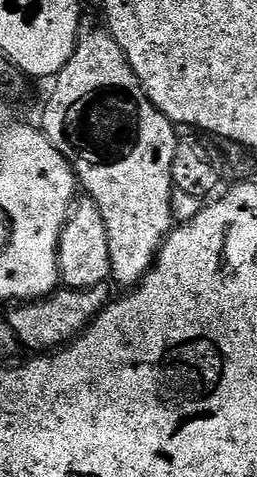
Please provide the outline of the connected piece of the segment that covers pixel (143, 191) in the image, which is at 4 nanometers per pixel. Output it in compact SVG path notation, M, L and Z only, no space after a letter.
M81 25L80 35L76 37L74 52L70 56L68 63L56 75L54 85L56 87L53 88L52 95L49 96L48 103L44 106L44 126L42 125L42 132L48 137L50 144L54 144L56 151L66 159L69 166L76 171L77 183L82 187L83 193L92 199L92 203L98 208L98 212L102 216L104 227L106 228L106 240L110 244L111 281L113 283L116 281L120 286L128 286L124 288L135 288L148 275L149 270L156 265L156 256L160 252L160 247L164 245L168 235L174 229L172 220L172 192L174 189L172 185L172 165L174 164L174 152L178 145L178 137L176 138L176 133L178 133L177 127L144 95L140 81L136 79L136 73L134 73L130 68L130 64L124 58L122 48L112 39L111 34L108 33L103 25Z

